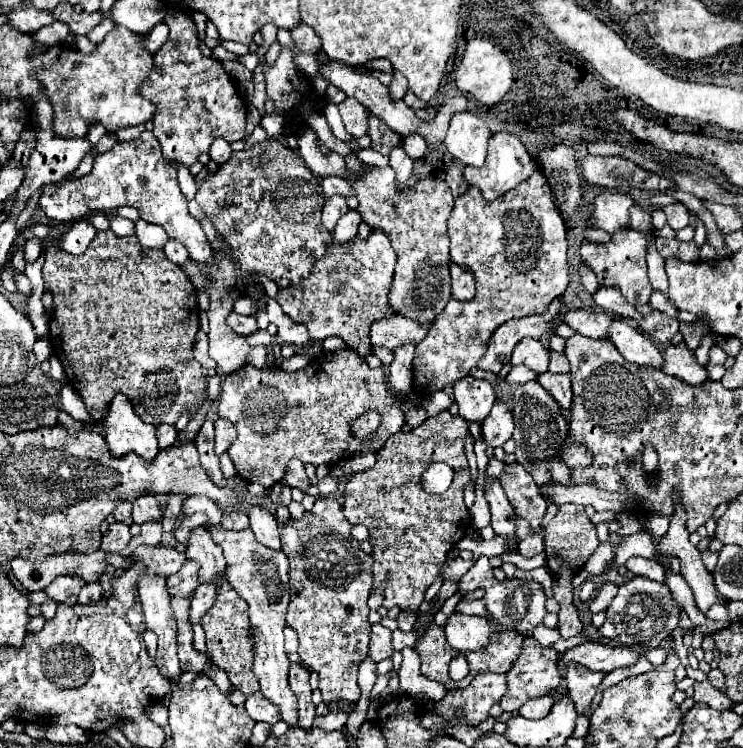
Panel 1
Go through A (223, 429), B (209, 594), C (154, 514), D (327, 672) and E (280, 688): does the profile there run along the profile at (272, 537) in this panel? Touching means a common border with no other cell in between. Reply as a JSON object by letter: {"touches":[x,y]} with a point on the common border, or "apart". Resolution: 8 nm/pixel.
{"A":"apart","B":"apart","C":"apart","D":{"touches":[279,537]},"E":{"touches":[261,542]}}

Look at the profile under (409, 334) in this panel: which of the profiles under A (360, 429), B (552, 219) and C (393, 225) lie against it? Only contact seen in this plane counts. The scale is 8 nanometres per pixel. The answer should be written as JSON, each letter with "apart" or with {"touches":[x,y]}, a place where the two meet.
{"A":"apart","B":{"touches":[427,334]},"C":{"touches":[413,319]}}

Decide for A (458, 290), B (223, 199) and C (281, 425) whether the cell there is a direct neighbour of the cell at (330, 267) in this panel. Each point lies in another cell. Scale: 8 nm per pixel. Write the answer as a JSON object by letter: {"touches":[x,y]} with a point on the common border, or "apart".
{"A":"apart","B":{"touches":[309,271]},"C":{"touches":[355,352]}}

